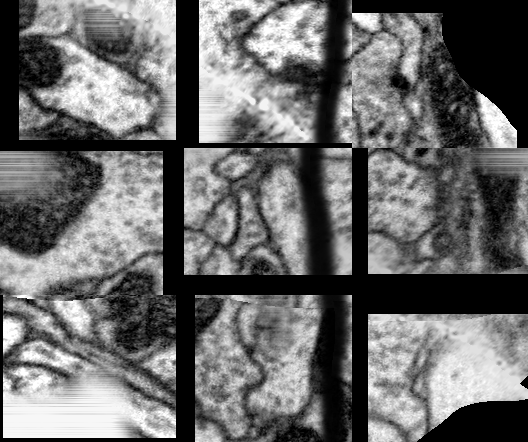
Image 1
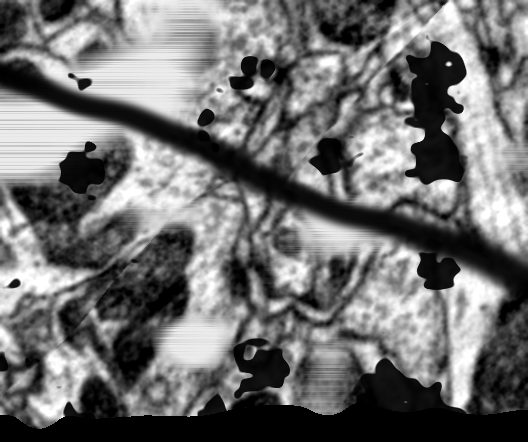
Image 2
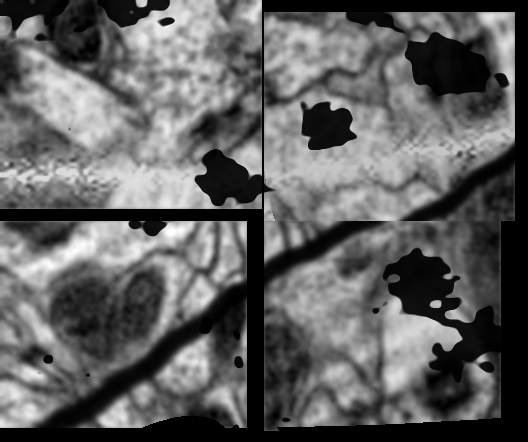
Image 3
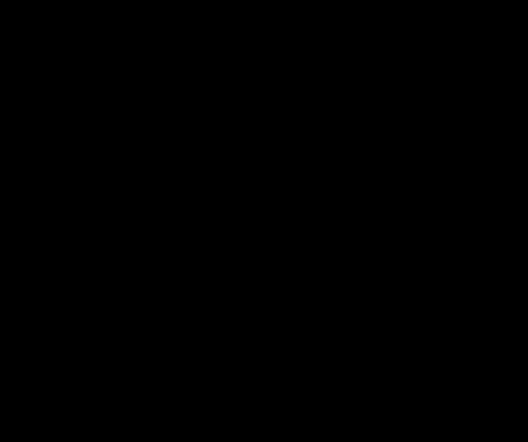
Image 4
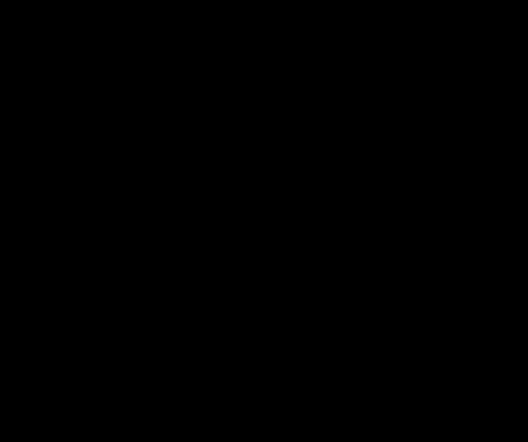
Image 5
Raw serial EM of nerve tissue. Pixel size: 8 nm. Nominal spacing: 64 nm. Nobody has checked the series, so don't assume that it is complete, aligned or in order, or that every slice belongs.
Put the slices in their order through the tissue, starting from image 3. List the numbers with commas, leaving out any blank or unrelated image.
3, 1, 2

